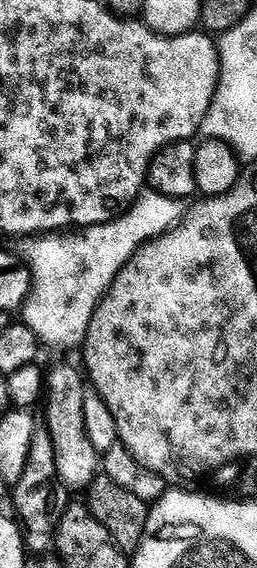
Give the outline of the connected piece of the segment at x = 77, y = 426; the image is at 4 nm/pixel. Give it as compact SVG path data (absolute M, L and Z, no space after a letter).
M58 365L54 370L49 370L45 378L46 425L44 421L44 429L50 434L52 445L55 447L56 465L61 483L63 481L70 489L85 491L90 488L94 478L99 476L100 454L92 445L92 439L86 430L88 385L83 374L79 373L70 365Z

